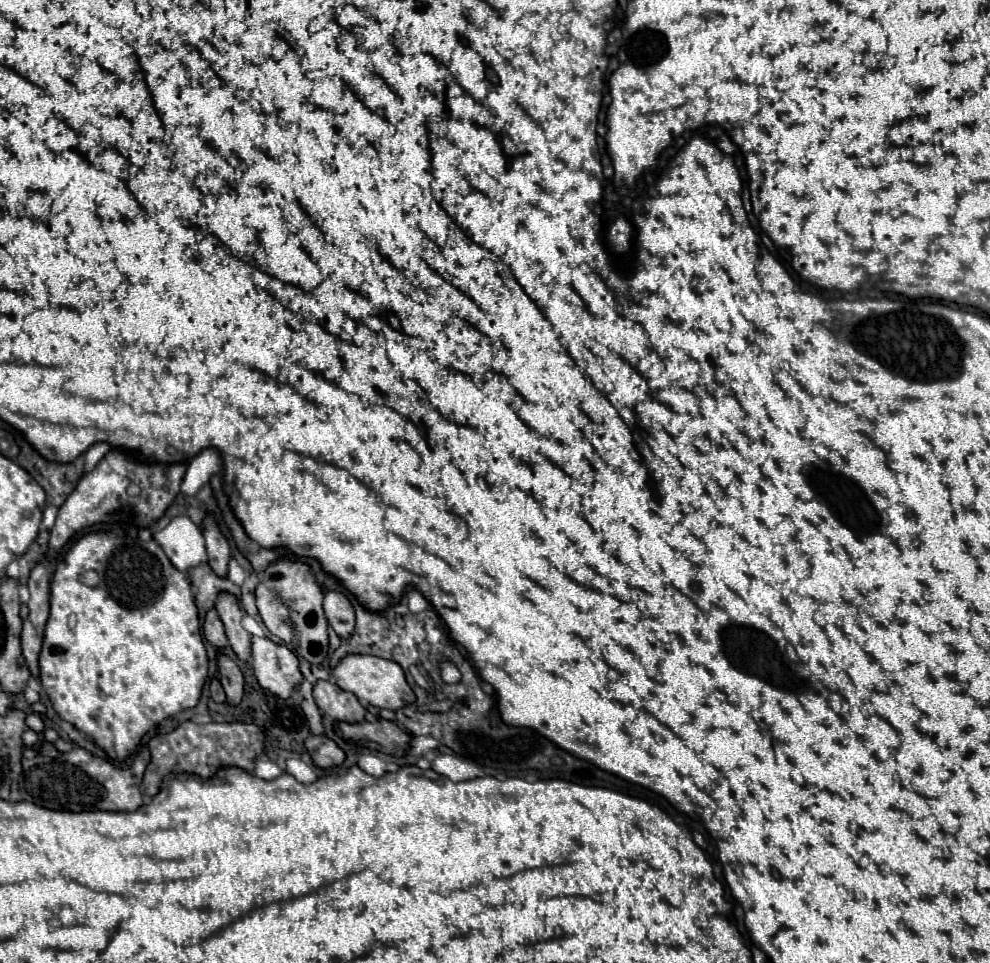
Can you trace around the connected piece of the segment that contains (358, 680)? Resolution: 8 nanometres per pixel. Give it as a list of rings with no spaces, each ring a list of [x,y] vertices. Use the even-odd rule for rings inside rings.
[[[348,654],[342,658],[342,662],[332,670],[332,674],[338,680],[338,686],[342,690],[348,690],[356,694],[358,700],[364,700],[370,706],[376,708],[388,708],[388,710],[398,710],[404,708],[406,704],[414,702],[414,692],[408,686],[402,668],[386,658],[376,658],[376,656],[358,656],[358,654]]]

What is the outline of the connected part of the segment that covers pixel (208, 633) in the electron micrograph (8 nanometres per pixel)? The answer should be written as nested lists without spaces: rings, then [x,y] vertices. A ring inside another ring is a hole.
[[[210,608],[206,612],[206,618],[204,618],[204,636],[216,648],[224,648],[228,644],[226,634],[224,634],[224,624],[222,624],[222,620],[220,620],[220,616],[218,616],[218,612],[214,608]]]

